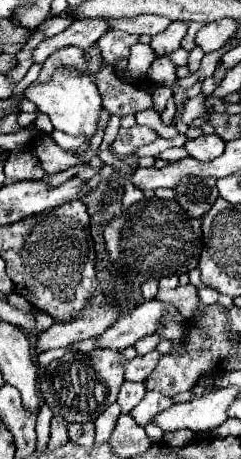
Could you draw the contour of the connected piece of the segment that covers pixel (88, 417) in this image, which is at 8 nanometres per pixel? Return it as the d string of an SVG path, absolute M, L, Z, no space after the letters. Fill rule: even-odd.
M95 349L89 353L67 351L65 357L51 361L45 371L39 375L39 391L45 403L53 409L55 415L61 415L69 423L85 423L95 421L111 403L117 401L119 389L125 381L123 377L125 357L121 351L111 349ZM91 395L97 401L97 407L91 411Z

